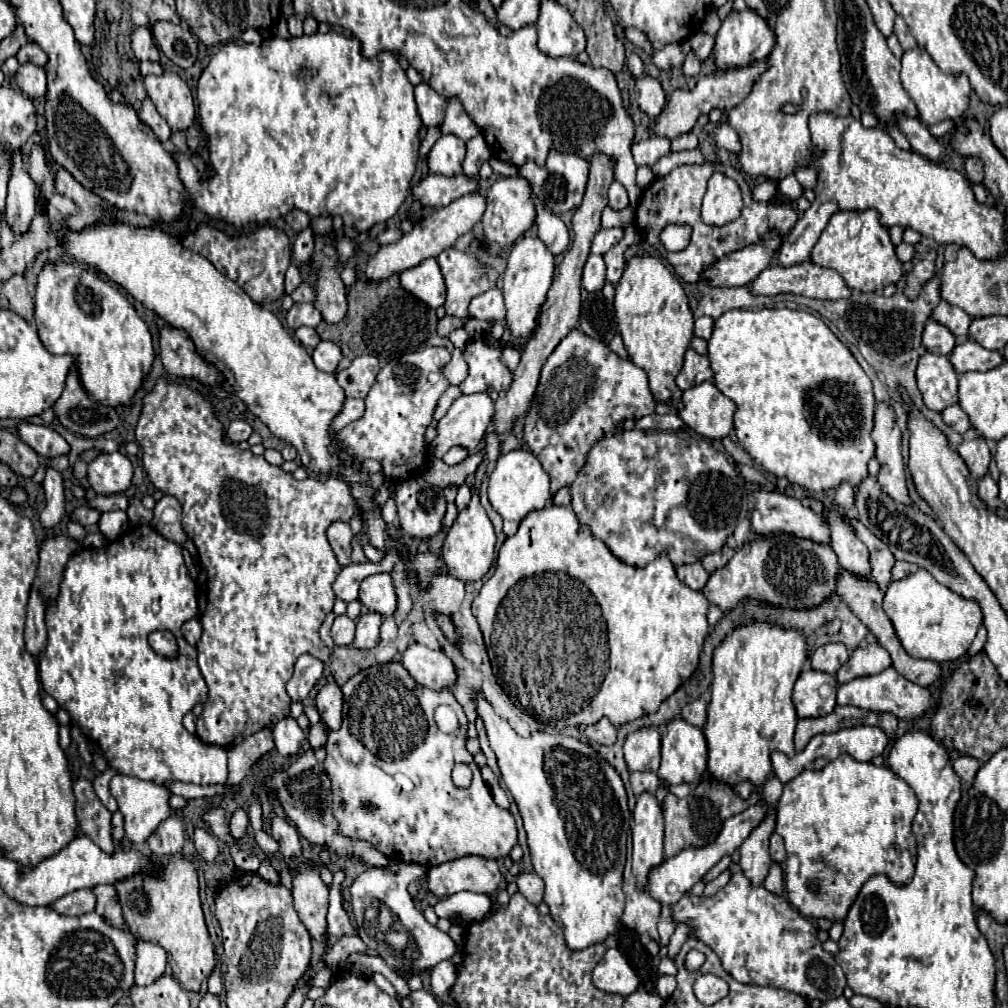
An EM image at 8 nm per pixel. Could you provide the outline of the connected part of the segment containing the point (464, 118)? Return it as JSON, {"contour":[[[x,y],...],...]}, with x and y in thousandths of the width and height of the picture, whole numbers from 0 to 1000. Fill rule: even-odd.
{"contour":[[[454,96],[444,98],[442,116],[440,116],[440,122],[437,124],[437,128],[438,128],[438,132],[450,132],[452,136],[456,136],[461,141],[476,132],[476,128],[470,124],[470,120],[464,116],[464,112],[460,112],[460,106],[456,104]]]}

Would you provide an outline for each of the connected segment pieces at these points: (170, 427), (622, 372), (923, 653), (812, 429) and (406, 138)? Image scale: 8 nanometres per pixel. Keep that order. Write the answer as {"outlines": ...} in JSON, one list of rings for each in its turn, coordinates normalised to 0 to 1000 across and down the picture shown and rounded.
{"outlines":[[[[157,376],[155,384],[143,394],[143,408],[141,408],[139,418],[135,422],[135,438],[141,443],[141,461],[143,461],[143,467],[147,469],[147,475],[151,477],[151,481],[165,491],[173,491],[179,497],[183,527],[192,537],[194,547],[196,547],[198,568],[194,572],[194,582],[196,582],[196,608],[198,608],[200,632],[194,638],[194,644],[196,644],[196,660],[198,660],[198,666],[200,666],[208,686],[206,686],[206,695],[202,697],[202,705],[194,713],[194,729],[202,737],[218,739],[218,741],[226,743],[226,741],[240,737],[250,727],[262,723],[262,721],[270,723],[270,719],[274,719],[274,715],[288,711],[288,697],[290,695],[286,695],[286,688],[284,688],[282,682],[288,676],[290,662],[300,648],[308,648],[308,650],[312,650],[319,656],[325,654],[325,642],[317,636],[315,624],[317,624],[321,612],[331,602],[333,592],[329,588],[329,578],[331,578],[333,570],[337,568],[337,561],[335,561],[335,557],[333,557],[333,553],[327,545],[323,525],[331,517],[343,517],[343,519],[347,517],[347,513],[351,511],[351,495],[347,491],[345,481],[333,471],[304,473],[304,475],[296,477],[296,475],[290,473],[290,469],[284,469],[280,463],[268,461],[260,451],[252,451],[248,445],[242,447],[236,441],[222,436],[222,424],[212,414],[210,400],[206,396],[202,396],[200,392],[196,392],[194,388],[190,388],[190,386],[187,386],[185,382],[179,382],[179,380],[167,380],[163,376]]],[[[571,324],[556,338],[556,342],[548,348],[548,352],[538,364],[532,394],[520,416],[520,438],[534,453],[540,467],[546,471],[546,489],[550,491],[556,483],[562,483],[571,475],[571,469],[579,461],[583,445],[593,436],[609,428],[611,422],[617,420],[619,416],[635,416],[639,412],[647,412],[649,406],[651,400],[649,394],[645,392],[643,374],[639,366],[631,364],[625,358],[615,356],[599,340],[583,334],[575,324]]],[[[911,564],[899,574],[885,576],[877,590],[877,606],[883,612],[895,642],[911,654],[925,656],[948,656],[958,650],[958,644],[968,632],[974,620],[972,600],[964,594],[956,594],[933,580],[919,564]]],[[[788,307],[720,309],[708,320],[700,354],[708,368],[708,382],[732,402],[728,412],[728,432],[732,439],[758,467],[780,473],[784,479],[808,489],[829,485],[837,477],[849,483],[861,473],[861,457],[869,447],[863,434],[867,426],[865,378],[843,346],[813,314]]],[[[312,33],[312,35],[300,35],[292,39],[278,39],[278,37],[268,37],[260,45],[236,45],[236,43],[224,43],[204,64],[196,78],[196,90],[194,90],[194,100],[196,100],[196,116],[200,122],[200,128],[206,136],[206,152],[208,152],[208,164],[212,166],[212,176],[198,180],[194,166],[190,166],[190,160],[187,160],[187,154],[171,148],[171,156],[177,162],[177,174],[188,193],[188,197],[200,207],[204,213],[222,217],[234,225],[246,223],[246,221],[262,221],[262,219],[276,219],[290,207],[300,207],[308,215],[321,215],[321,213],[337,213],[343,223],[349,223],[357,229],[365,229],[373,221],[381,221],[387,215],[393,213],[397,207],[399,199],[405,195],[407,189],[407,180],[413,168],[413,158],[415,158],[415,130],[419,126],[417,114],[413,112],[413,102],[411,102],[411,86],[403,78],[401,68],[395,64],[393,57],[385,51],[375,53],[369,59],[361,59],[357,53],[357,43],[355,39],[345,39],[335,33]]]]}

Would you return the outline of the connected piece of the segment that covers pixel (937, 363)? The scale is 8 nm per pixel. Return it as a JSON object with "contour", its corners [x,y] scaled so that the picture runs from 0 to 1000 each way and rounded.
{"contour":[[[917,350],[909,364],[915,398],[925,408],[937,408],[950,398],[950,372],[937,352]]]}

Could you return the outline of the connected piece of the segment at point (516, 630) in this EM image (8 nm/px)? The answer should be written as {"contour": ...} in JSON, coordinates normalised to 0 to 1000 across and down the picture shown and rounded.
{"contour":[[[554,501],[528,507],[518,515],[512,531],[498,539],[490,570],[478,580],[474,592],[468,596],[468,608],[476,618],[476,626],[490,660],[490,672],[500,680],[498,684],[504,688],[506,695],[516,705],[524,709],[530,707],[536,717],[556,715],[562,711],[560,715],[563,715],[563,721],[587,719],[597,711],[603,711],[607,719],[619,719],[653,705],[655,697],[692,664],[696,638],[702,630],[702,604],[704,596],[696,586],[683,584],[671,572],[669,561],[661,551],[651,553],[641,563],[625,563],[611,555],[595,535],[587,533],[585,525],[573,519],[565,503]]]}

